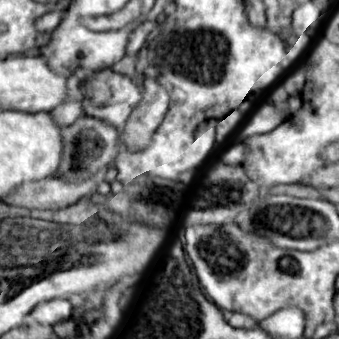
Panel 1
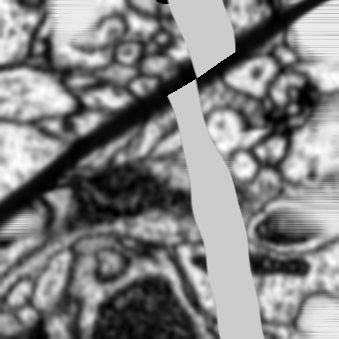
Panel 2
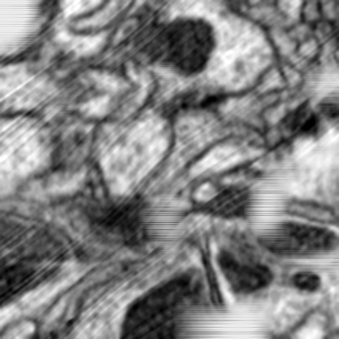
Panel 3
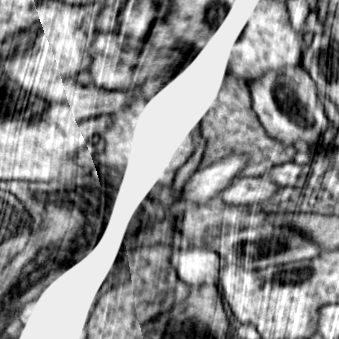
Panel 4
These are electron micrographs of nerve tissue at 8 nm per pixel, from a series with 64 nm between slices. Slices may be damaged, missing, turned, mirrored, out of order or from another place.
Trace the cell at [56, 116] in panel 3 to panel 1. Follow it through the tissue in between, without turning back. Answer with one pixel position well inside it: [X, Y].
[67, 111]

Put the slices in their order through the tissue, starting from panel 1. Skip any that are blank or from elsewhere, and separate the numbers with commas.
1, 3, 2, 4

